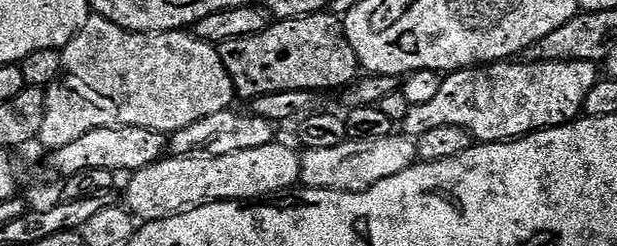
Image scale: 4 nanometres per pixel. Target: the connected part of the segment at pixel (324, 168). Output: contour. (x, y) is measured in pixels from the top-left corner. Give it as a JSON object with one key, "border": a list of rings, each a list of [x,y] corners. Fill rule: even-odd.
{"border":[[[388,133],[382,137],[353,137],[340,141],[335,147],[315,147],[301,153],[300,184],[310,189],[338,189],[344,193],[362,193],[399,171],[418,164],[417,143],[414,138]]]}

